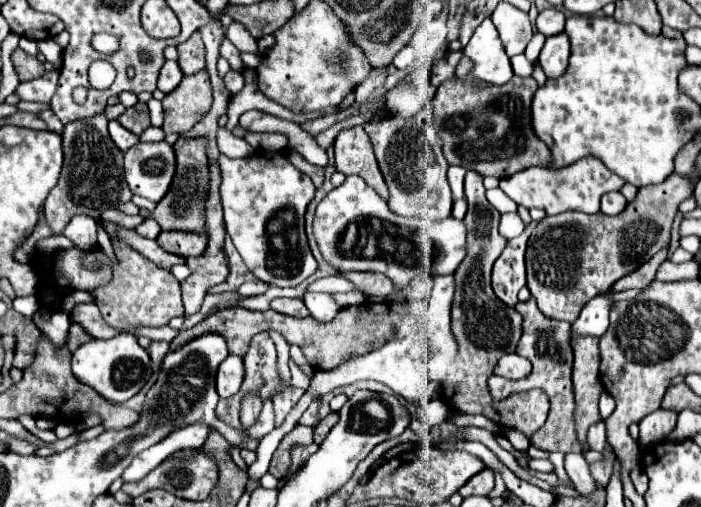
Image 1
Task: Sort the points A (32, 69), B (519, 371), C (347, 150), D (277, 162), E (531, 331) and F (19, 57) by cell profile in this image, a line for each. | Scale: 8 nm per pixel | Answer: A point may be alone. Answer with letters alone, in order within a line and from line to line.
A F
B
C
D
E

